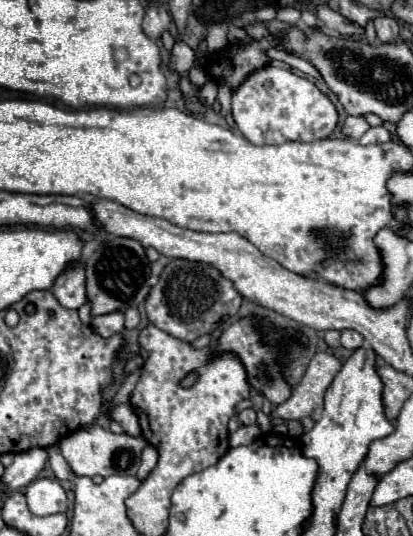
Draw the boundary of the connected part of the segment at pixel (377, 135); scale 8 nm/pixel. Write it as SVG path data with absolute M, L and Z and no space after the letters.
M370 127L370 129L362 135L360 143L362 143L362 145L370 145L370 143L386 143L386 141L390 141L390 139L392 139L392 133L390 133L388 129L384 129L384 127Z

